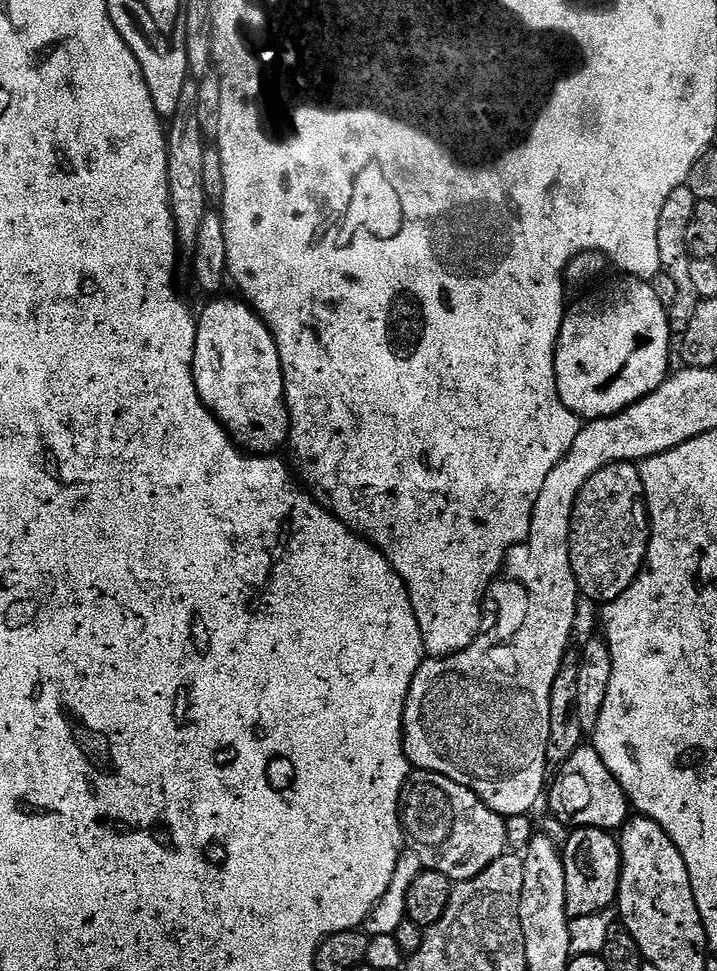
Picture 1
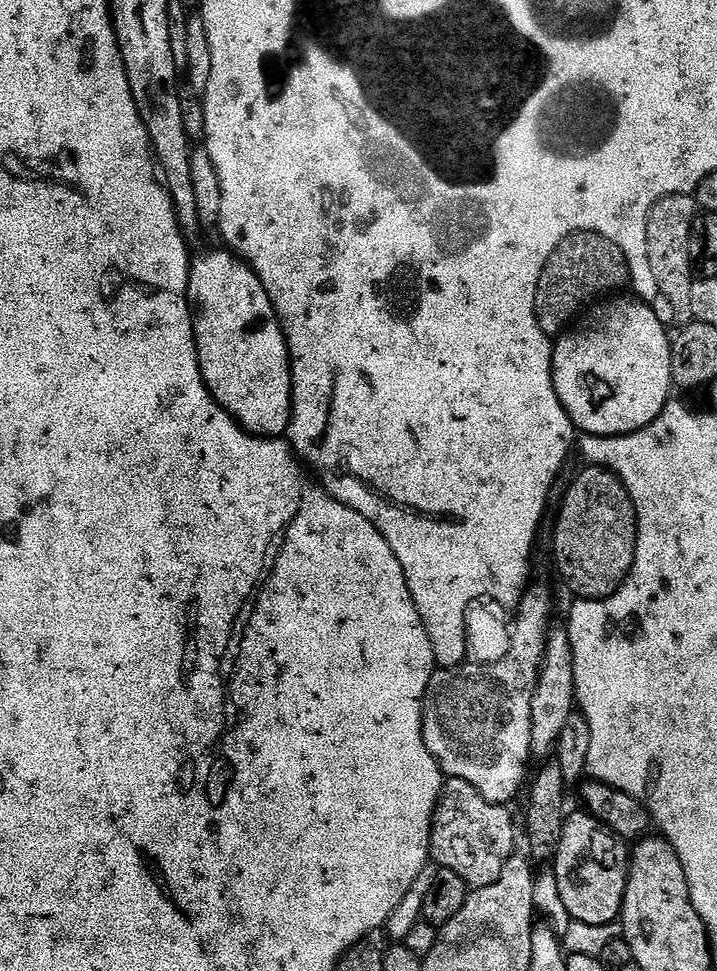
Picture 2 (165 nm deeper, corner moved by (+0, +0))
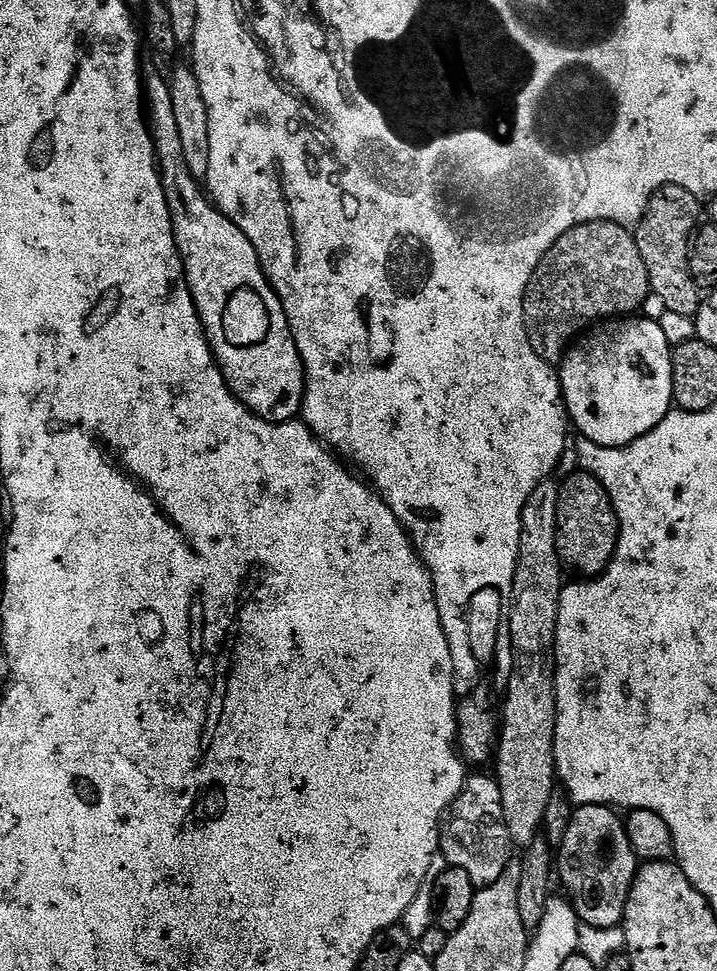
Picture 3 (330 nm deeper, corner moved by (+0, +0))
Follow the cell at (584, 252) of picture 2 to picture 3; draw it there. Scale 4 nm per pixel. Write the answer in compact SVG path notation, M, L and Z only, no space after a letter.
M605 220L586 222L585 224L574 226L569 232L562 234L562 238L558 238L558 242L554 242L554 246L544 255L542 262L534 270L534 274L530 278L528 289L524 295L524 327L528 330L530 346L543 360L549 362L559 361L564 353L568 351L573 341L575 341L589 326L595 325L597 322L607 322L613 318L628 318L633 314L639 313L641 309L643 309L646 298L652 291L650 277L646 274L646 262L642 262L642 254L638 254L635 235L633 235L629 229L627 232L624 228L627 227L625 227L623 223L606 222Z

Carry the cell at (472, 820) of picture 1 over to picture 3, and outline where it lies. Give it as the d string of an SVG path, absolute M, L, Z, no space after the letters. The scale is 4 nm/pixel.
M469 775L458 798L442 821L440 852L451 867L466 870L466 874L470 874L470 878L477 886L483 886L494 883L502 870L506 870L510 859L508 848L510 849L510 841L499 786L491 775Z

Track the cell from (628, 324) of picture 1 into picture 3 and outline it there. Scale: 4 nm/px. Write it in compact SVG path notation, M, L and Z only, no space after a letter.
M613 318L581 335L564 353L558 368L571 427L575 431L577 428L583 439L603 448L621 448L654 430L674 408L672 349L673 345L666 342L666 334L662 334L660 321L647 318Z

